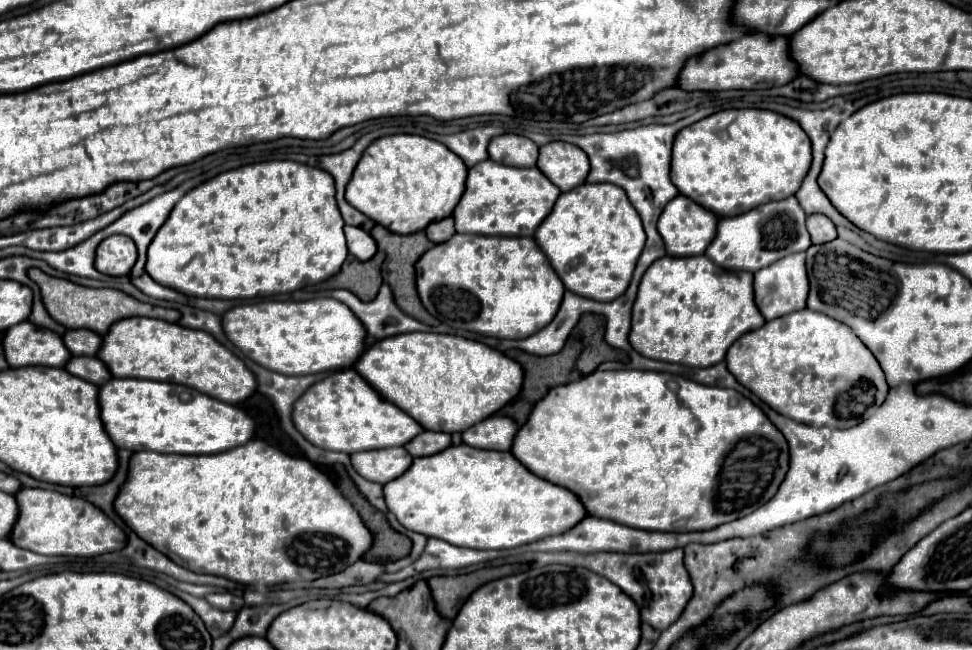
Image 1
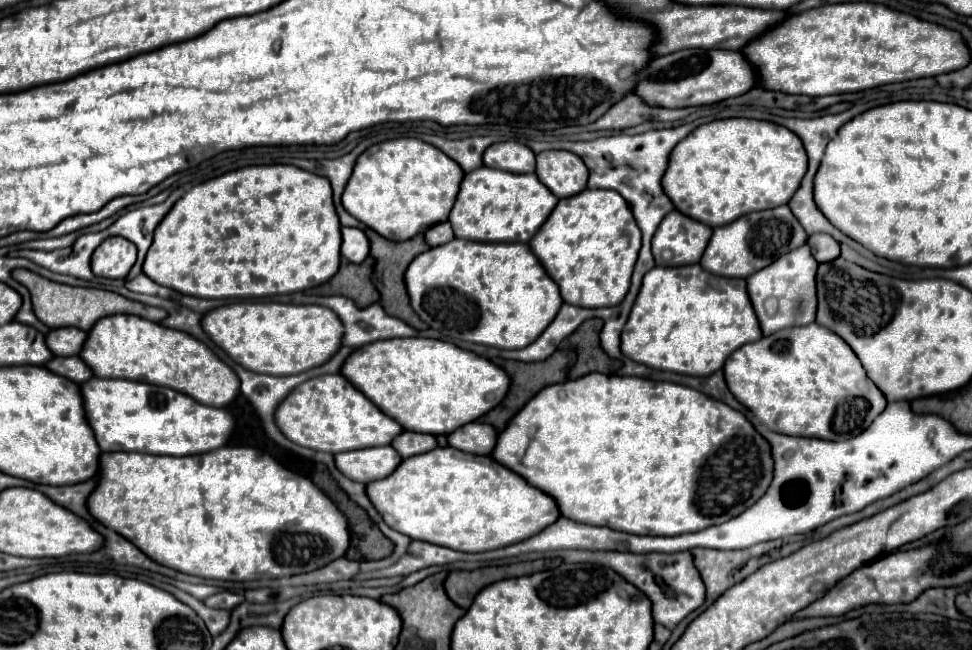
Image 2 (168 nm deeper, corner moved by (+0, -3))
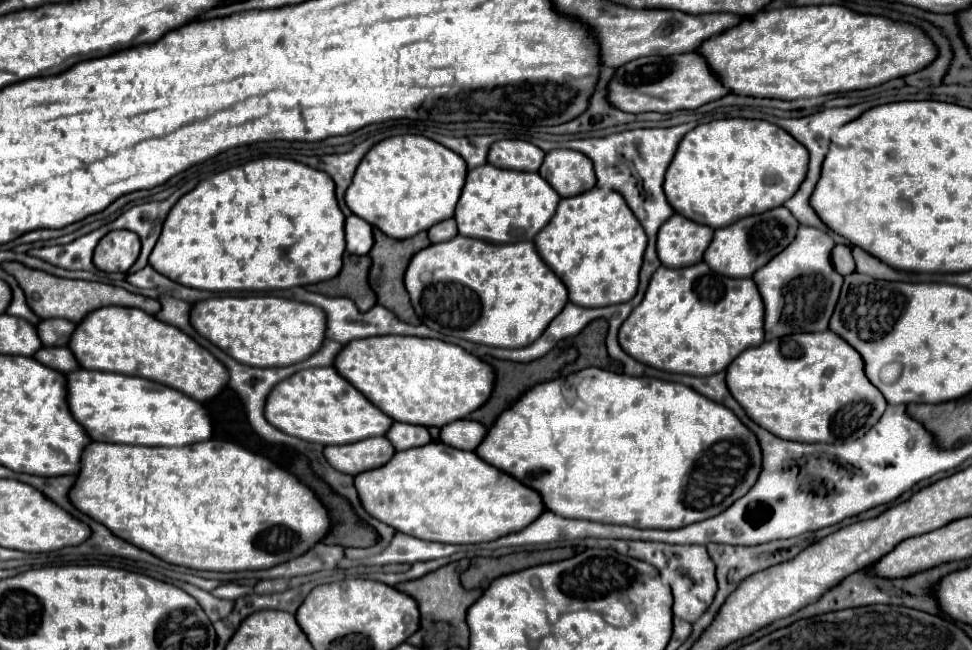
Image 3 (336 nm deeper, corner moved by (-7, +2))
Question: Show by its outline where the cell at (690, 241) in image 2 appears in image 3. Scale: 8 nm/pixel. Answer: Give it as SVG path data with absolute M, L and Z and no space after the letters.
M675 213L659 229L657 255L665 267L687 267L703 259L711 237L713 229Z

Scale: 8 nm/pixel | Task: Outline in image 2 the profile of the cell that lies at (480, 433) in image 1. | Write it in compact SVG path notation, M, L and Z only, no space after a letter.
M472 422L468 426L462 426L454 434L448 436L448 442L452 448L458 448L462 452L470 454L492 454L496 446L496 430L490 424L484 422Z

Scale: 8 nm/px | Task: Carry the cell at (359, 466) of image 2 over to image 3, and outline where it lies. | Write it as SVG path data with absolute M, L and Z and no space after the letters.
M373 437L363 439L357 443L347 445L329 445L323 449L323 455L327 463L347 475L357 475L375 467L385 465L393 457L395 449L391 447L387 437Z

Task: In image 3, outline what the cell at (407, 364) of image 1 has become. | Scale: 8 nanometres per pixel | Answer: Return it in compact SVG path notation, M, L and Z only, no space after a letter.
M383 335L351 341L351 345L345 345L337 353L333 367L341 377L345 377L357 391L361 391L377 409L381 409L393 421L415 423L423 427L443 427L451 421L463 419L465 415L473 413L489 399L495 379L493 369L487 363L453 343L401 335Z

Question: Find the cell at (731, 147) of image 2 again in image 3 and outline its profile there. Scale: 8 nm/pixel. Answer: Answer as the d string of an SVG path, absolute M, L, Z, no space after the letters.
M723 119L699 125L681 139L663 191L679 215L719 229L739 217L783 205L799 189L805 173L807 149L785 129L757 119Z

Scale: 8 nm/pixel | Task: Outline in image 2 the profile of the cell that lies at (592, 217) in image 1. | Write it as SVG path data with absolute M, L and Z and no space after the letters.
M582 190L576 196L562 198L544 226L536 232L536 236L528 242L532 252L538 256L540 264L546 268L550 278L560 286L564 302L582 308L602 308L616 306L624 300L630 288L630 276L638 258L642 234L632 218L632 212L624 198L616 194L616 190Z

